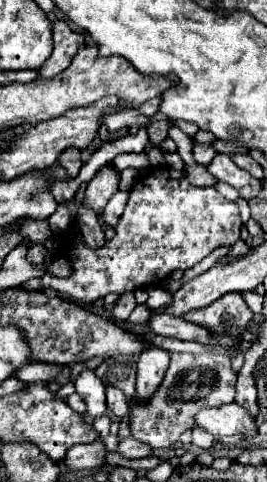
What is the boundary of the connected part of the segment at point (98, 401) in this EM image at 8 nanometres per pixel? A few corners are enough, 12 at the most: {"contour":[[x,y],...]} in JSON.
{"contour":[[92,369],[74,381],[92,417],[108,415],[104,385]]}

